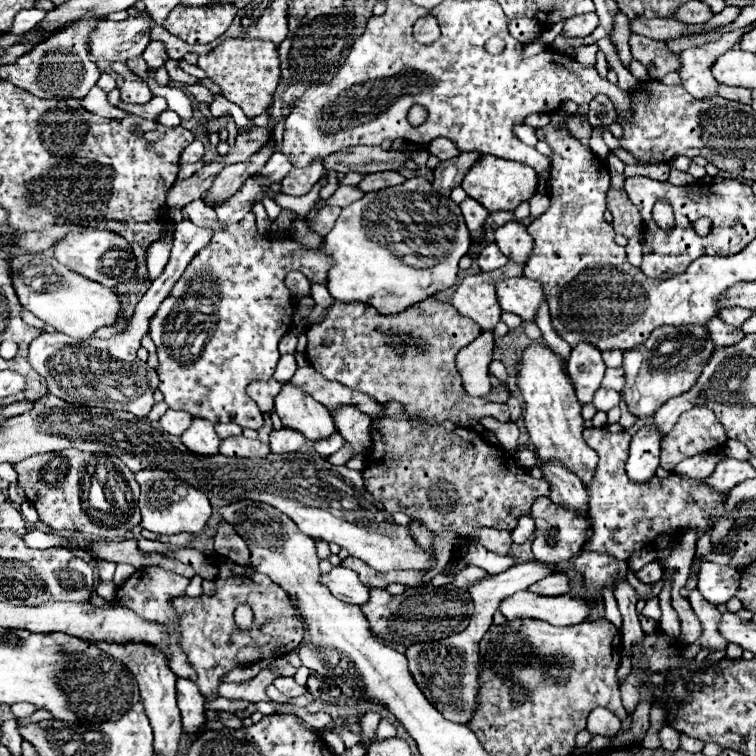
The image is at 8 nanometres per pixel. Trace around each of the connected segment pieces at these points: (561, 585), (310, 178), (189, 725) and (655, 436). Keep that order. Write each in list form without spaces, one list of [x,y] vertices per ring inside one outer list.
[[[554,574],[548,576],[536,584],[532,584],[532,588],[528,588],[536,594],[546,594],[546,596],[558,596],[558,594],[566,594],[570,590],[570,578],[566,574]]]
[[[322,160],[312,162],[308,168],[292,168],[292,170],[288,172],[288,176],[280,182],[282,194],[304,196],[304,194],[308,194],[310,188],[320,180],[322,174],[324,174]]]
[[[178,678],[176,680],[176,692],[178,692],[178,708],[182,712],[182,724],[186,736],[196,736],[198,732],[206,730],[206,716],[204,716],[204,698],[200,696],[200,690],[190,680]]]
[[[654,424],[642,426],[630,444],[630,458],[626,464],[628,478],[634,482],[646,482],[656,474],[658,456],[660,456],[662,436]]]

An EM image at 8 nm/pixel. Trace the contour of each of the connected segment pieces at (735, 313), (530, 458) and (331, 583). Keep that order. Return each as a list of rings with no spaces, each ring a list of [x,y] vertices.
[[[730,308],[730,310],[724,310],[720,314],[720,318],[726,324],[732,324],[732,326],[742,326],[750,316],[752,316],[752,312],[750,310],[742,310],[742,308]]]
[[[522,448],[522,450],[516,452],[516,462],[518,462],[520,466],[524,466],[524,468],[534,468],[534,466],[538,466],[536,454],[534,454],[532,450],[528,450],[528,448]]]
[[[334,566],[330,574],[322,574],[320,582],[330,588],[330,592],[348,604],[366,604],[370,598],[370,588],[364,586],[354,570],[348,570],[344,566]]]

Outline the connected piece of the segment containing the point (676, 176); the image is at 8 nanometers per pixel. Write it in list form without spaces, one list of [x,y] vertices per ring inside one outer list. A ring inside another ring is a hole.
[[[672,167],[670,170],[668,182],[674,184],[675,186],[685,186],[694,184],[697,181],[693,178],[692,175],[688,174],[687,172],[682,172]]]

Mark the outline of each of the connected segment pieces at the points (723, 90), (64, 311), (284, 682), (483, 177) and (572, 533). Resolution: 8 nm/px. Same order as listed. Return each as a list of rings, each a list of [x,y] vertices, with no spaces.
[[[720,84],[718,94],[722,98],[728,98],[728,100],[736,100],[736,102],[742,102],[742,104],[752,104],[752,94],[750,94],[750,90],[744,90],[744,88],[728,88],[728,86]]]
[[[20,254],[12,258],[12,282],[20,304],[44,324],[72,336],[76,342],[92,338],[102,326],[116,324],[122,314],[122,302],[116,290],[96,284],[68,268],[48,254]]]
[[[276,678],[276,688],[278,688],[284,696],[288,696],[288,698],[296,698],[296,696],[300,696],[300,694],[306,692],[306,686],[296,684],[294,678]]]
[[[486,154],[470,168],[470,172],[466,174],[462,182],[462,188],[466,190],[470,198],[478,200],[490,212],[500,212],[500,210],[512,212],[518,204],[528,202],[536,194],[536,184],[538,184],[538,174],[534,168],[520,164],[520,162],[512,162],[512,160]]]
[[[550,498],[536,500],[532,506],[532,516],[536,522],[536,532],[532,540],[532,552],[538,562],[544,564],[558,564],[574,558],[586,544],[586,520],[582,516],[576,516],[576,512],[566,512],[564,508],[550,502]]]

